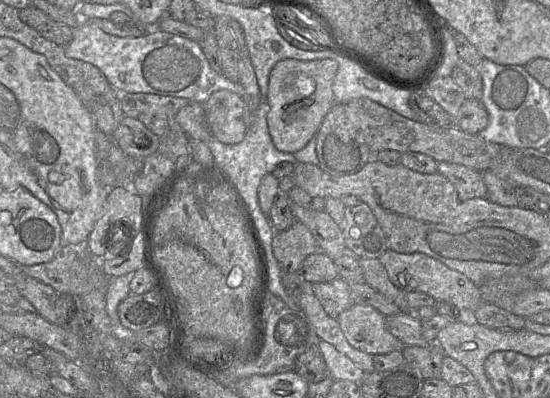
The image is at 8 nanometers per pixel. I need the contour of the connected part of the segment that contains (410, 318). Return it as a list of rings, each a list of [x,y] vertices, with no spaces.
[[[400,312],[386,316],[386,324],[389,331],[404,346],[428,347],[431,344],[422,335],[422,320],[413,312]]]

